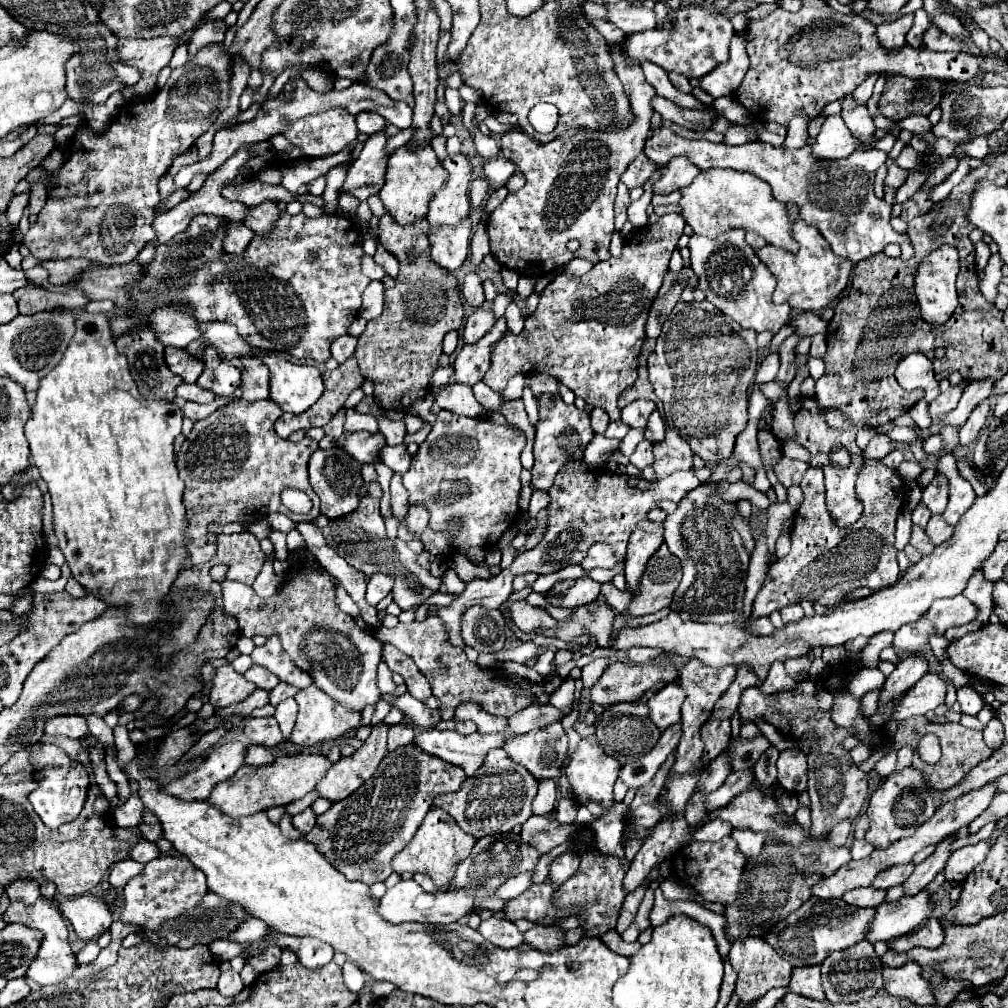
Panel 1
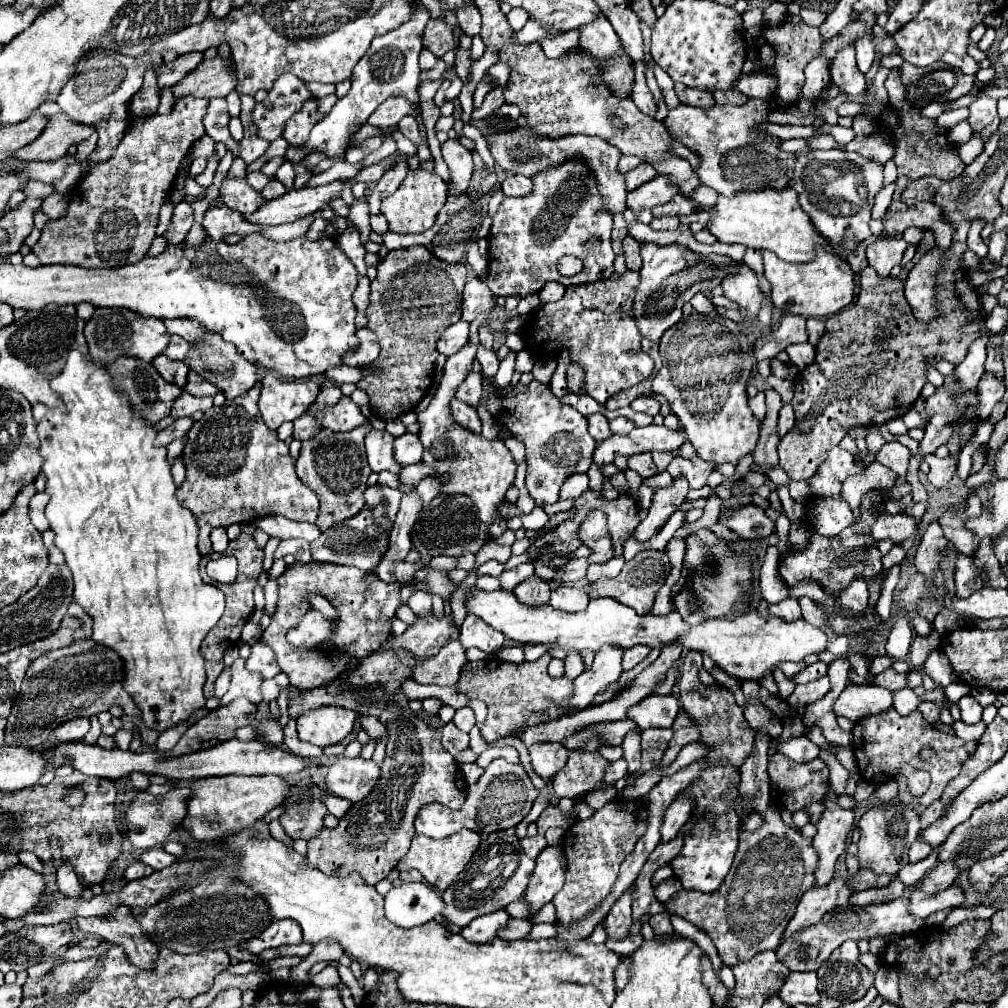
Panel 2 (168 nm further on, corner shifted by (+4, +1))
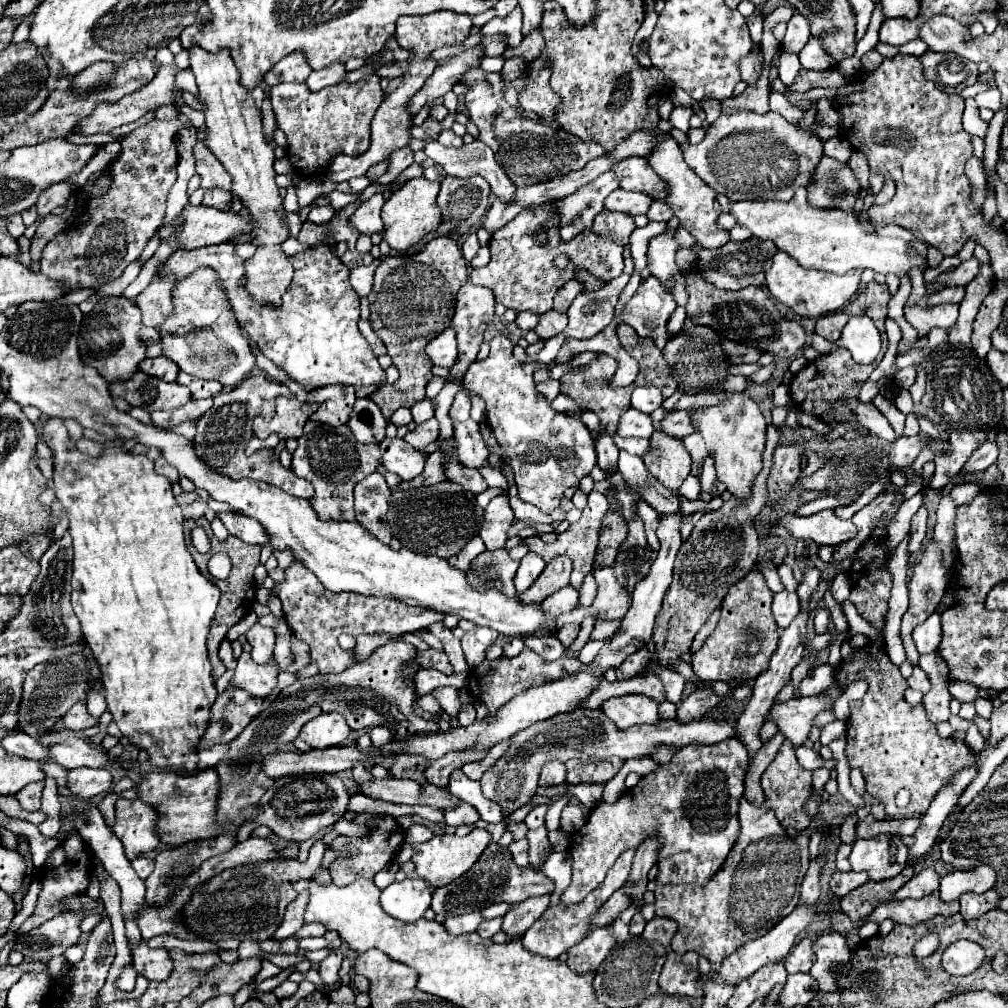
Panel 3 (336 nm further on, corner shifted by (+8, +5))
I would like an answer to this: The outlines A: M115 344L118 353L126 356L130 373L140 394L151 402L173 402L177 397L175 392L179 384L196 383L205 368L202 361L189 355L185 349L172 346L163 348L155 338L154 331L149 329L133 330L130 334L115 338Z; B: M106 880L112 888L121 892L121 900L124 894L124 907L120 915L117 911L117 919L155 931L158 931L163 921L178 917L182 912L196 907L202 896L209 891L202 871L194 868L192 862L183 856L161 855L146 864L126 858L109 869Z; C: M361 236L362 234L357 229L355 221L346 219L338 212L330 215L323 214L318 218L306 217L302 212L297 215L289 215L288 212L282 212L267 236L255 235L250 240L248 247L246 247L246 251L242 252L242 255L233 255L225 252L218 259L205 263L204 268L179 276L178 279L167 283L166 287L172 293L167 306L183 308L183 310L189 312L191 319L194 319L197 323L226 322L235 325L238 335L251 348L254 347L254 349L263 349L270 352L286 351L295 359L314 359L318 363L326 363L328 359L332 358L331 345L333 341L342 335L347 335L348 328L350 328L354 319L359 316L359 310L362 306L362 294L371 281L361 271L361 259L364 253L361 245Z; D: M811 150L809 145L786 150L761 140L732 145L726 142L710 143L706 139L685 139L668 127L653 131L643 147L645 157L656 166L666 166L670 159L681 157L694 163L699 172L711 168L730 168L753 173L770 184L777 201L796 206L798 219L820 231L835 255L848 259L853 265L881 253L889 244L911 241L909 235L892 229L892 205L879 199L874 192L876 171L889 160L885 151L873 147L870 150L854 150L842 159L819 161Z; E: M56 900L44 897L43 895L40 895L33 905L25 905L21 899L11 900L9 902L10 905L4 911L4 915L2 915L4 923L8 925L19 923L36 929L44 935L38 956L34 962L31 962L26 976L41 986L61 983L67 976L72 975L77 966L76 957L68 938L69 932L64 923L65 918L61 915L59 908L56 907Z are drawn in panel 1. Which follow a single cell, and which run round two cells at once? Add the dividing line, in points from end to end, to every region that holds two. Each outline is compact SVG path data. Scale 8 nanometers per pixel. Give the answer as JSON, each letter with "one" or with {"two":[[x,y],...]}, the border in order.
{"A":{"two":[[165,348],[163,350],[165,365],[183,381]]},"B":{"two":[[144,864],[141,872],[136,874],[121,891]]},"C":"one","D":"one","E":"one"}

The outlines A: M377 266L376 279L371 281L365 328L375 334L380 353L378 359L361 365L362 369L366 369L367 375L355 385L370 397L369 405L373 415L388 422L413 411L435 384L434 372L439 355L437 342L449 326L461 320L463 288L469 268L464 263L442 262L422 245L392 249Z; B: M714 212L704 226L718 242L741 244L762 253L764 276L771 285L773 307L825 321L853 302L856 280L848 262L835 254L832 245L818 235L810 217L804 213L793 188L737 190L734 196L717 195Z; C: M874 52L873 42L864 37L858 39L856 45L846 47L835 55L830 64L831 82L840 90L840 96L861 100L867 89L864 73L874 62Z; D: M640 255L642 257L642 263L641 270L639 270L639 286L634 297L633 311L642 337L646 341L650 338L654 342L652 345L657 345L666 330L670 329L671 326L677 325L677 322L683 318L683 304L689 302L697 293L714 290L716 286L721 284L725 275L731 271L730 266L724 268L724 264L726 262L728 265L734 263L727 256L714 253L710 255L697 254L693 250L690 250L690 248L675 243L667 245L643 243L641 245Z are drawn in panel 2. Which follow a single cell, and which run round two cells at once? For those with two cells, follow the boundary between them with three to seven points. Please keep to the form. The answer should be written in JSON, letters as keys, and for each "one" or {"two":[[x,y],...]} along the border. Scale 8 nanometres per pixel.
{"A":"one","B":{"two":[[760,250],[769,249],[785,261],[794,263],[812,259],[819,244],[834,253]]},"C":{"two":[[855,45],[854,56],[856,64],[863,73]]},"D":"one"}

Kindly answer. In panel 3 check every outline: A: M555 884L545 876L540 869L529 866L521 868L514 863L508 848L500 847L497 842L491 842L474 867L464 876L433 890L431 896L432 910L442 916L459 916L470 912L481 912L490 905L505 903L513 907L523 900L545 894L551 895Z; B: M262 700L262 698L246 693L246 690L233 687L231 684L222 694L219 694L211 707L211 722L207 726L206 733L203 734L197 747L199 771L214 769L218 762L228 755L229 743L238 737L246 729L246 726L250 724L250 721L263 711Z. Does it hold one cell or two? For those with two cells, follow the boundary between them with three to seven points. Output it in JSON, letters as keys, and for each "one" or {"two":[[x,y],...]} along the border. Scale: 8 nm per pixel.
{"A":"one","B":{"two":[[228,744],[218,742],[198,750]]}}

